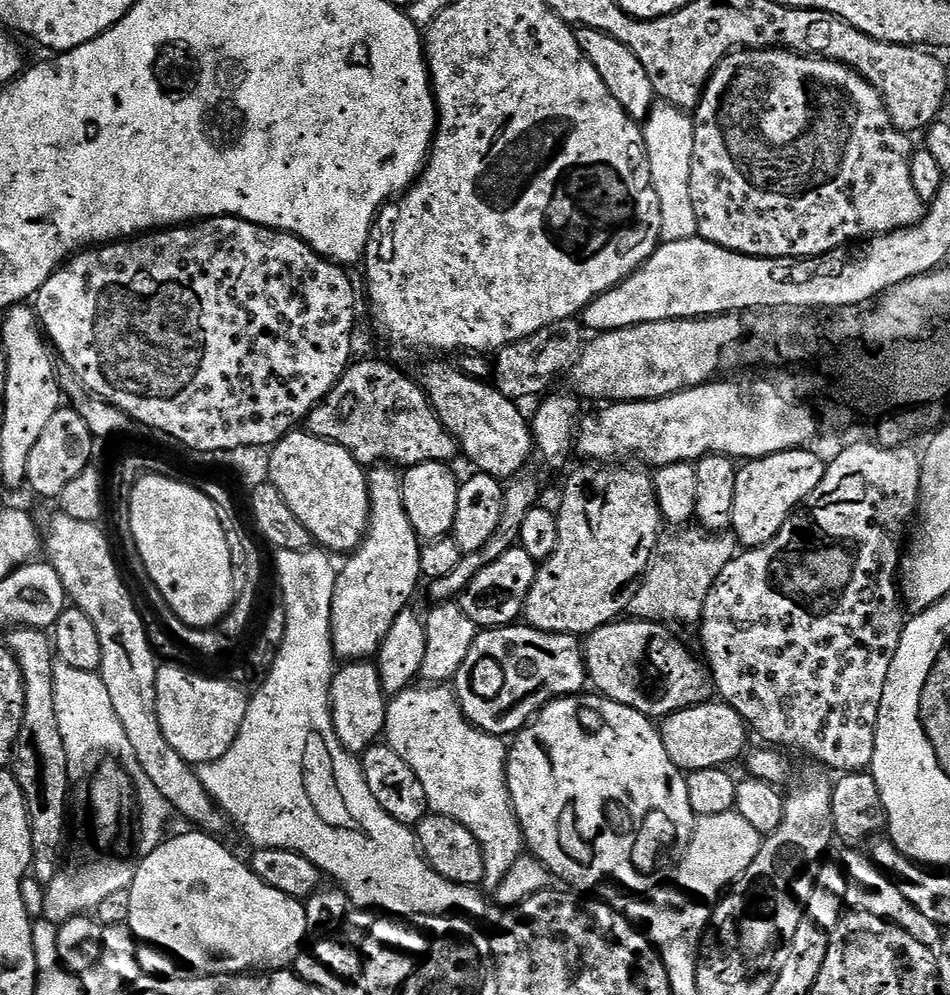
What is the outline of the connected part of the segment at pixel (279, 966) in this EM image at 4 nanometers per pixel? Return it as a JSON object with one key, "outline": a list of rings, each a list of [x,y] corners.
{"outline":[[[203,830],[188,831],[192,832],[161,840],[153,852],[143,857],[141,864],[135,865],[132,887],[126,893],[126,923],[136,935],[141,973],[176,978],[181,974],[230,976],[287,969],[301,951],[304,936],[309,935],[303,903],[258,878],[245,861],[243,864],[226,845],[219,844],[215,835]]]}

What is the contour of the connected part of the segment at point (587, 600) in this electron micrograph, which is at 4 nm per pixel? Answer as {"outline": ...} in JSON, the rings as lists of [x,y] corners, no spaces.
{"outline":[[[588,462],[585,465],[585,468],[574,469],[564,484],[564,497],[558,507],[560,545],[553,556],[537,567],[534,586],[524,603],[523,615],[529,628],[561,632],[577,638],[587,637],[594,630],[621,619],[622,614],[627,613],[638,581],[648,569],[662,535],[656,487],[652,476],[644,473],[647,471],[643,467],[625,466],[620,462],[608,462],[603,466]]]}

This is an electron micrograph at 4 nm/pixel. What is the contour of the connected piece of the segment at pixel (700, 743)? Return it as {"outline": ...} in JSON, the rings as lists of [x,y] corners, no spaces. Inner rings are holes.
{"outline":[[[705,702],[689,708],[679,708],[659,721],[662,746],[670,754],[670,762],[687,774],[694,770],[723,768],[731,765],[731,760],[743,757],[749,747],[750,729],[744,719],[728,704],[723,702]]]}

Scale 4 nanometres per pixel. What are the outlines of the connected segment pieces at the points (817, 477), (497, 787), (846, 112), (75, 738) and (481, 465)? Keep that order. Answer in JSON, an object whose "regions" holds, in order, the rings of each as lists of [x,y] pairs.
{"regions":[[[[807,447],[791,448],[739,465],[734,482],[734,518],[731,531],[741,549],[760,548],[774,539],[782,526],[786,526],[788,519],[807,501],[818,482],[822,482],[825,457],[808,451],[812,450]]],[[[420,687],[407,688],[389,699],[383,739],[389,748],[402,754],[418,774],[418,780],[426,790],[429,809],[437,816],[449,816],[462,822],[478,838],[484,854],[482,884],[485,889],[494,890],[500,885],[502,878],[510,874],[510,866],[514,866],[514,862],[518,862],[518,858],[526,852],[524,832],[520,828],[520,819],[516,817],[508,789],[509,745],[501,737],[476,728],[464,716],[464,711],[456,700],[456,693],[451,687]]],[[[741,48],[735,52],[729,52],[723,62],[712,71],[712,77],[700,95],[700,102],[694,109],[694,123],[696,129],[694,130],[694,162],[690,170],[690,202],[694,202],[694,218],[698,218],[698,236],[699,239],[714,242],[726,250],[734,250],[738,254],[746,254],[747,256],[769,256],[770,258],[825,256],[826,253],[833,252],[836,248],[845,247],[849,242],[856,242],[861,238],[871,237],[873,234],[883,234],[891,232],[894,228],[915,224],[925,213],[925,201],[918,198],[918,193],[914,191],[914,182],[910,182],[910,162],[914,151],[913,137],[909,133],[900,132],[892,125],[892,119],[886,110],[880,91],[866,78],[859,76],[848,64],[837,60],[826,60],[823,56],[790,52],[787,48]]],[[[58,662],[54,666],[54,710],[58,714],[58,730],[66,742],[68,755],[68,775],[76,775],[103,752],[128,752],[128,735],[118,714],[114,712],[114,702],[102,682],[99,672],[74,670],[74,666]]],[[[436,360],[424,368],[422,387],[442,423],[451,428],[460,443],[463,455],[473,464],[473,469],[485,472],[496,480],[515,478],[525,471],[528,451],[533,451],[534,441],[529,421],[520,413],[521,405],[506,398],[491,383],[468,376],[459,367]]]]}

